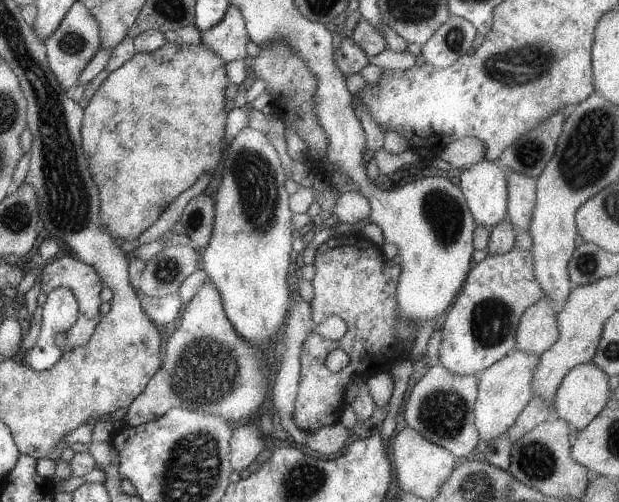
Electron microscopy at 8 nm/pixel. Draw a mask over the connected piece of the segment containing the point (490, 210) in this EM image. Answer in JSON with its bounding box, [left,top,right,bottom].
[458,157,506,226]

